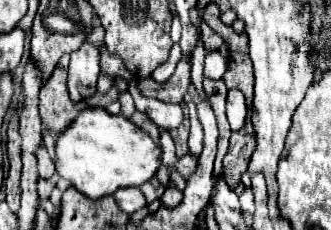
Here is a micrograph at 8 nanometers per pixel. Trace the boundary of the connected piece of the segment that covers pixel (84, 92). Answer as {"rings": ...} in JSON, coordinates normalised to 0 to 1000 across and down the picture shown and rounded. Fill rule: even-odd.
{"rings":[[[254,183],[242,217],[211,235],[205,287],[205,409],[218,443],[248,443],[290,400],[290,348],[302,330],[302,226],[272,183]]]}

